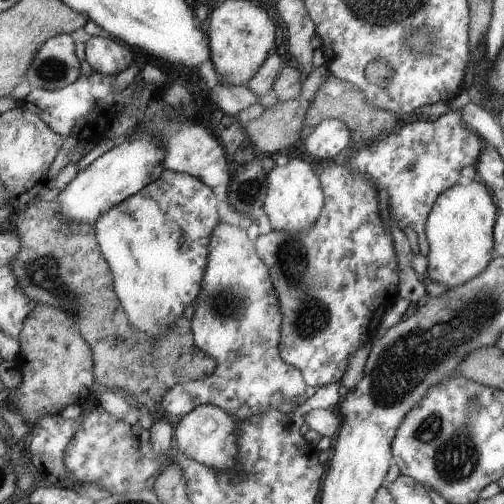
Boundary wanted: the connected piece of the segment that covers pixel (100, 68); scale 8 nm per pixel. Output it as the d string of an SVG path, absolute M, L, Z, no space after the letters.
M110 36L91 37L85 42L88 64L102 74L118 75L132 64L132 52L125 43Z

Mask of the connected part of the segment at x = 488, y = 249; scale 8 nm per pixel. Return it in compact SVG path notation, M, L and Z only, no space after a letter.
M474 180L467 186L458 183L451 189L446 189L434 202L434 208L429 212L426 222L430 246L426 276L432 282L439 282L453 289L476 278L491 264L495 249L492 226L495 226L498 216L492 195L486 184Z

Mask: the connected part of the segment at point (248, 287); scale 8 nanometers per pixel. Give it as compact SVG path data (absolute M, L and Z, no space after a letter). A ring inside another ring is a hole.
M220 222L210 240L209 260L198 300L194 304L191 330L200 350L216 359L215 372L206 378L176 385L164 396L160 413L171 419L186 416L200 405L216 405L240 421L272 409L292 412L306 402L306 379L299 367L282 360L279 353L282 315L277 292L270 282L268 268L257 255L246 230Z

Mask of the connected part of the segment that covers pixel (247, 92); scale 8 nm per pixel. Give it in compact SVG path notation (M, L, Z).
M218 84L209 90L212 102L230 116L238 116L238 112L254 106L260 100L260 95L253 93L246 85Z

